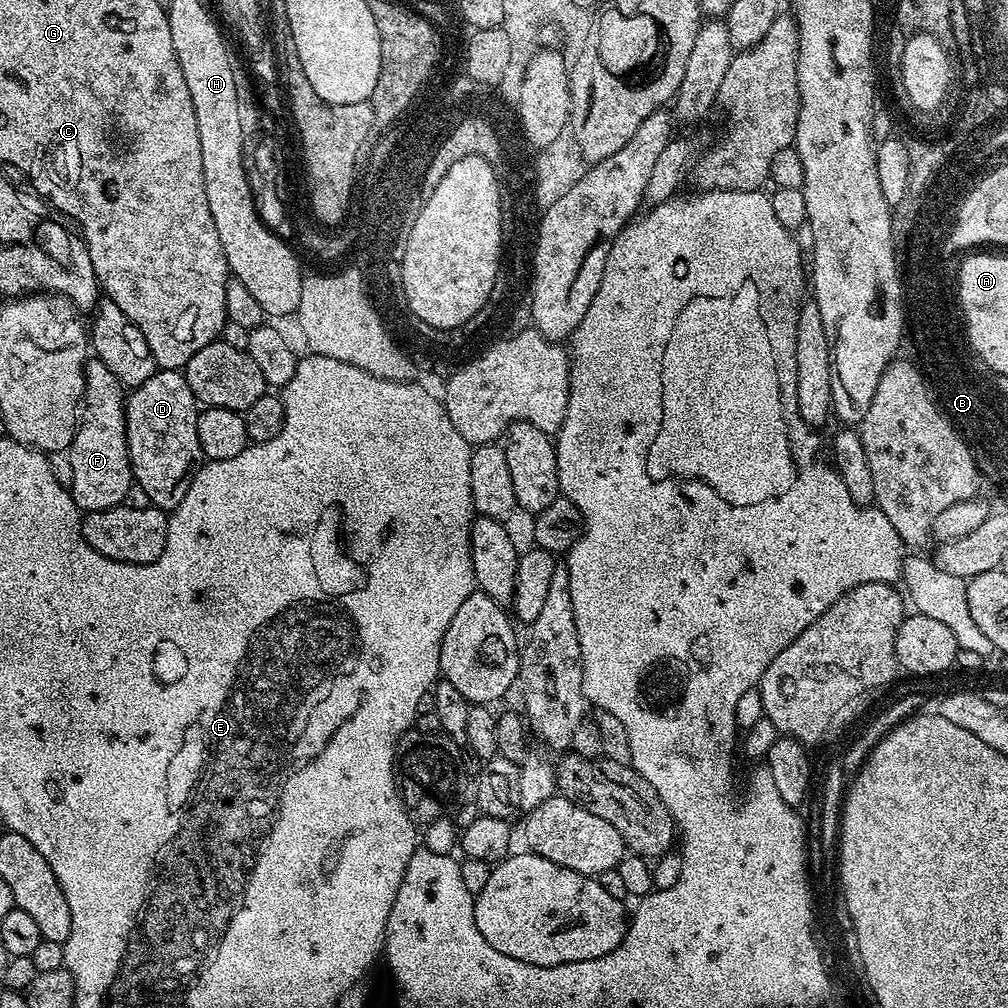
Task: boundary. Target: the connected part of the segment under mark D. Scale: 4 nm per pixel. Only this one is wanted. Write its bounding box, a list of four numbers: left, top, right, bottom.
[124,370,205,514]

